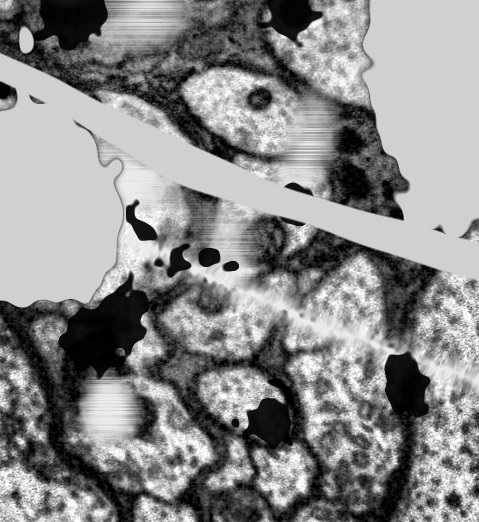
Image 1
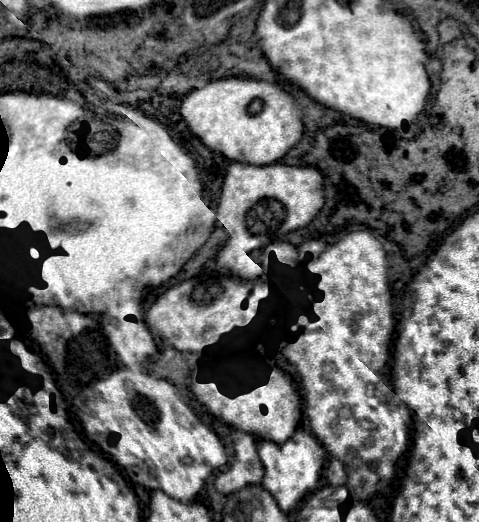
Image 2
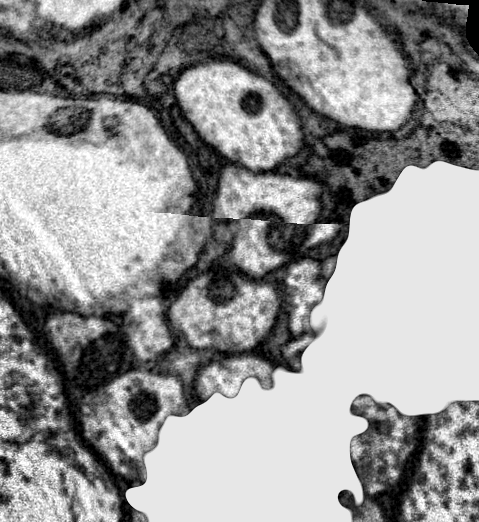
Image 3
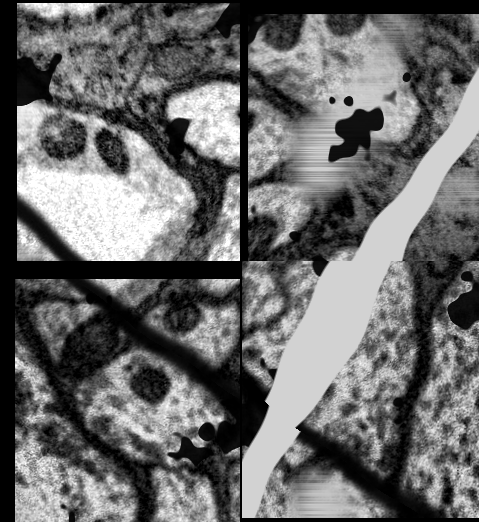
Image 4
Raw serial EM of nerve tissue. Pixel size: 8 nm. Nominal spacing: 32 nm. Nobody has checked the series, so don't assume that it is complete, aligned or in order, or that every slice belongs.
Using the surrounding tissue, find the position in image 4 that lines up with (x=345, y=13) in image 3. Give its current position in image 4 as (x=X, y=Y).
(x=352, y=20)

